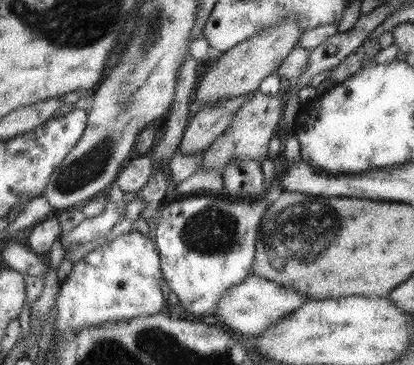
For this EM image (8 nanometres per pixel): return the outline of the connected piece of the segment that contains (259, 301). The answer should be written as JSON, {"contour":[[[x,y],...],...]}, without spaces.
{"contour":[[[250,274],[241,283],[226,290],[226,294],[216,304],[215,314],[218,314],[218,320],[226,326],[226,330],[230,328],[232,332],[246,334],[246,336],[252,334],[252,338],[254,338],[262,336],[266,330],[270,330],[272,324],[294,314],[296,309],[304,306],[308,300],[312,299],[300,295],[296,289],[284,289],[266,278]]]}

